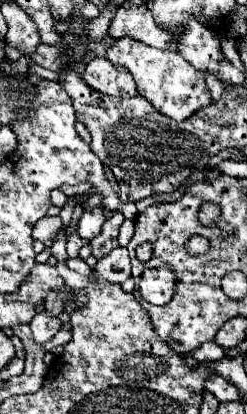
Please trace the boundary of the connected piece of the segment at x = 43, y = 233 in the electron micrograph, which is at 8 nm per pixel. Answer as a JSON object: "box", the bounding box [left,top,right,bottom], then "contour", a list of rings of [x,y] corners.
{"box":[33,215,63,247],"contour":[[[45,215],[45,217],[41,217],[41,219],[35,223],[35,227],[33,227],[33,239],[39,239],[39,241],[43,241],[43,243],[49,247],[49,245],[53,243],[55,231],[59,231],[61,225],[63,225],[63,223],[61,223],[59,217],[49,217],[49,215]]]}

